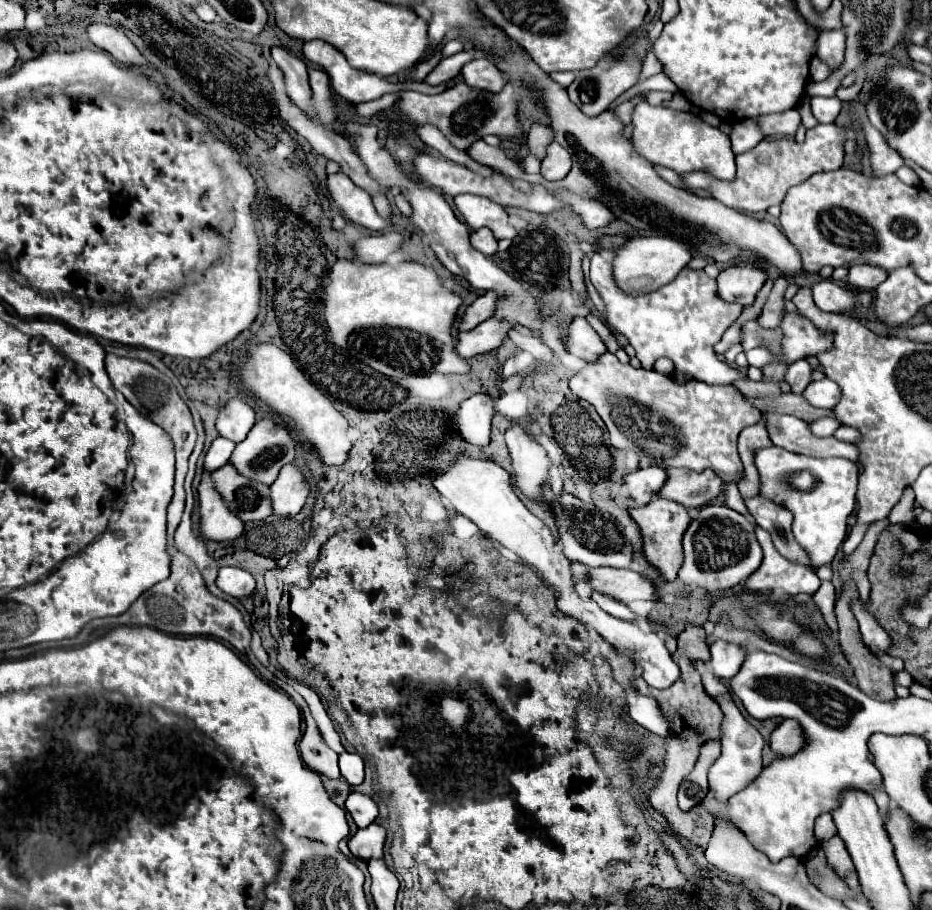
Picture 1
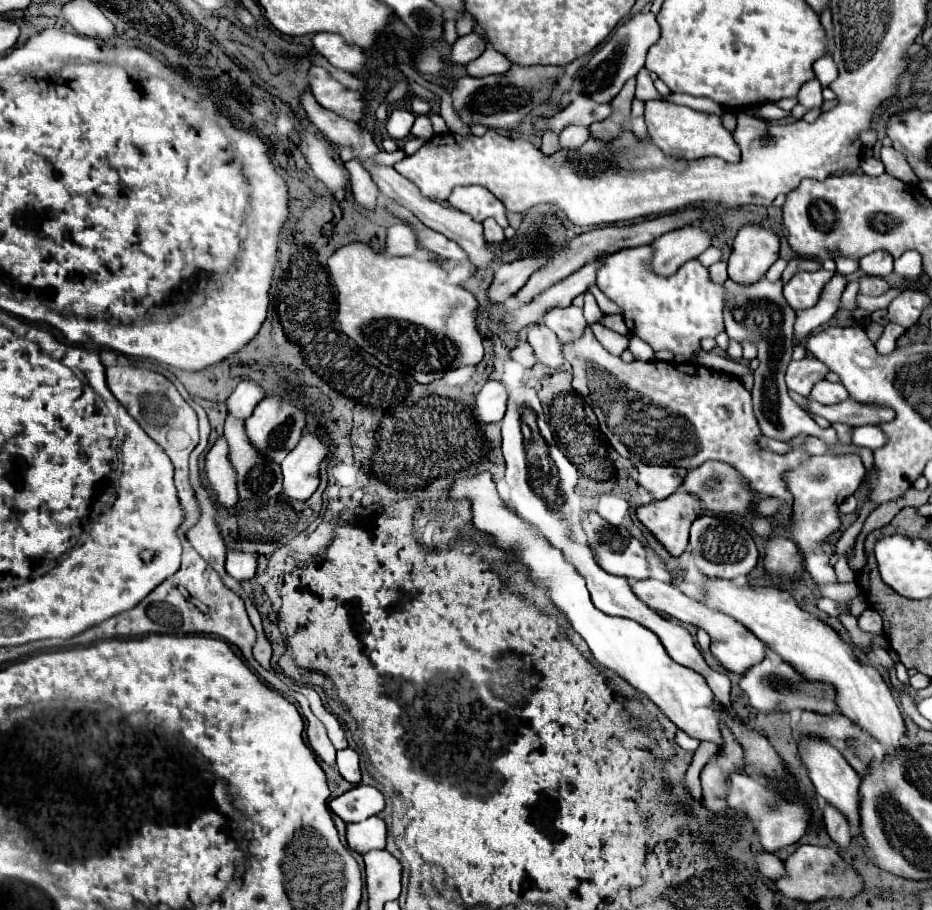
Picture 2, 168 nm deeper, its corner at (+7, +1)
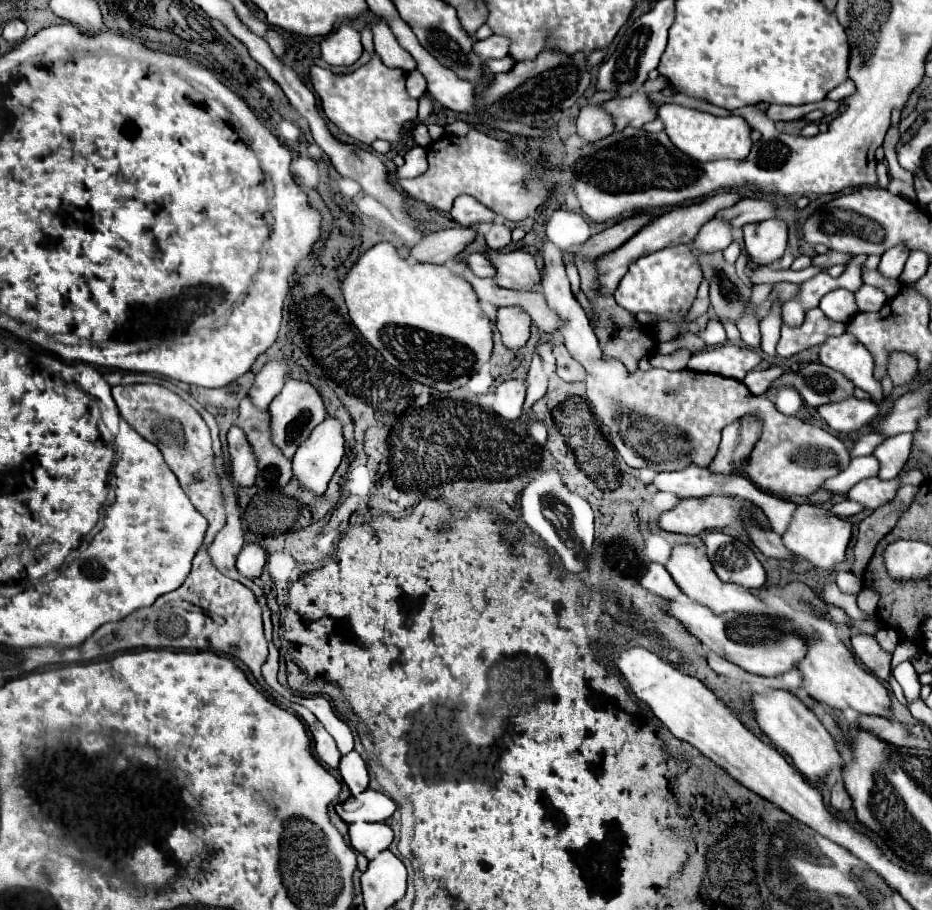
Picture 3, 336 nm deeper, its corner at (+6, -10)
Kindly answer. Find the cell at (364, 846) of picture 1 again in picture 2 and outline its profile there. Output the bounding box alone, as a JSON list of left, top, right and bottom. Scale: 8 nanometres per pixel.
[347,816,387,854]

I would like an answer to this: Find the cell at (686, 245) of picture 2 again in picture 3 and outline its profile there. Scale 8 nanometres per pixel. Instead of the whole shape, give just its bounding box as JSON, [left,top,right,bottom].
[692,217,734,251]

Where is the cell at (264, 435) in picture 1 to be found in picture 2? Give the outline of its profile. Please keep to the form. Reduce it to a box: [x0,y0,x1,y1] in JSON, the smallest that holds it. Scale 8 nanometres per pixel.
[245,396,305,464]

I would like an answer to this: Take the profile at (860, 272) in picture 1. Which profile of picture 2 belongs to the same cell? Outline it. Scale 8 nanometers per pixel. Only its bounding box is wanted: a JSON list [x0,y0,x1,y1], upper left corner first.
[859,252,893,276]

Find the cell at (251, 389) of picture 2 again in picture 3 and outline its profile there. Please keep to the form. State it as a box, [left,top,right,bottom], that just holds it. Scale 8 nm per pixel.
[250,359,288,409]

